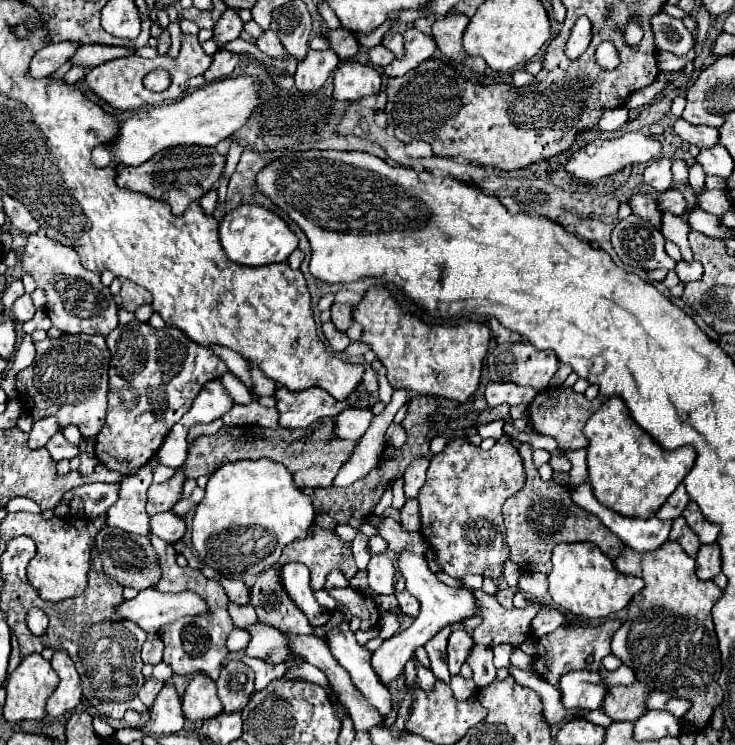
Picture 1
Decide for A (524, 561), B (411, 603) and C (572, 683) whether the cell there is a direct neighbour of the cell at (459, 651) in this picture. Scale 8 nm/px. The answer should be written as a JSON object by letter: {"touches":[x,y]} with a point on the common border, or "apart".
{"A":"apart","B":"apart","C":"apart"}

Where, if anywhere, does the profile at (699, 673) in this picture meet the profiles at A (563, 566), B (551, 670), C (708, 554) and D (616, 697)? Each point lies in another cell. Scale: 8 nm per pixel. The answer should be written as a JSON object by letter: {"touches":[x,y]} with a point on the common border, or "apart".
{"A":{"touches":[633,576]},"B":{"touches":[611,638]},"C":{"touches":[697,575]},"D":{"touches":[643,683]}}

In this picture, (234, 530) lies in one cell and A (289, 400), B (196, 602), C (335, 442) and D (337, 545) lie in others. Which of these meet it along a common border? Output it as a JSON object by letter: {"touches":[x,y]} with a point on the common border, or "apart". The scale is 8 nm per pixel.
{"A":"apart","B":"apart","C":{"touches":[262,458]},"D":{"touches":[306,533]}}

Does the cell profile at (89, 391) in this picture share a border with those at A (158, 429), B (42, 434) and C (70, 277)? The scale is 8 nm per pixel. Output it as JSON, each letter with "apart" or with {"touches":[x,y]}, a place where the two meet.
{"A":{"touches":[107,385]},"B":{"touches":[50,415]},"C":{"touches":[85,333]}}

